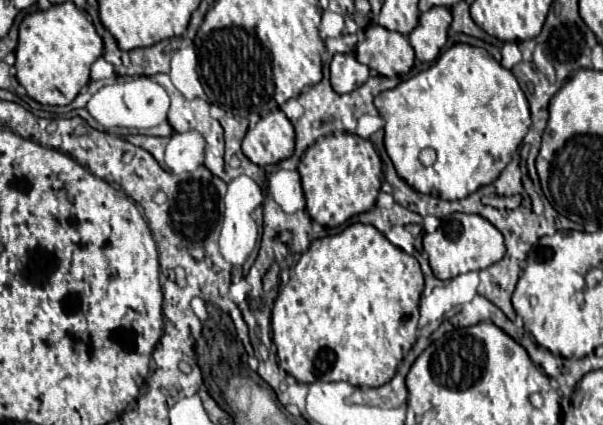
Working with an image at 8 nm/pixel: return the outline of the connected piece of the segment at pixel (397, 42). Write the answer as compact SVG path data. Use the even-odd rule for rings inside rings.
M379 24L365 28L365 38L357 44L357 60L381 76L403 76L413 68L415 52L407 36L391 32Z

